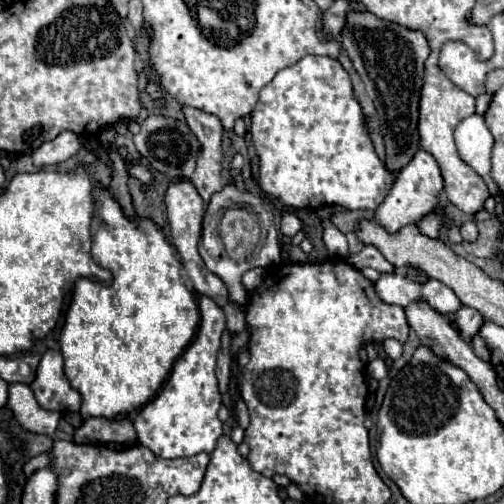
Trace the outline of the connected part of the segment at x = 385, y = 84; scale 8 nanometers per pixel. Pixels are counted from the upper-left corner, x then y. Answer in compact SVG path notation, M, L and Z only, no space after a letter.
M351 9L341 31L341 47L361 75L365 89L375 103L385 143L385 165L389 171L401 171L419 151L419 99L425 59L431 53L427 37L419 29L407 29L399 23L379 19L369 11Z

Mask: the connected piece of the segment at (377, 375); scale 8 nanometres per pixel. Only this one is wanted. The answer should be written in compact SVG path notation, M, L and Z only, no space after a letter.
M375 359L375 361L369 361L367 363L367 371L373 379L383 379L385 377L385 361L383 359Z

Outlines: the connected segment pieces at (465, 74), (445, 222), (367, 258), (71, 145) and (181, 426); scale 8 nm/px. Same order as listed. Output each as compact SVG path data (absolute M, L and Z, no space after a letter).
M449 41L445 43L439 55L439 65L443 73L469 95L477 97L485 91L485 77L469 77L476 73L475 53L464 43Z
M439 209L439 211L431 211L429 215L425 215L425 217L417 223L417 227L419 227L419 231L421 231L425 237L439 239L439 237L441 237L441 231L453 227L453 221L447 219L445 209Z
M365 245L359 253L349 257L349 265L353 265L355 269L363 269L363 267L371 267L379 273L399 273L401 269L397 269L393 263L389 263L379 249L375 249L375 245Z
M63 131L53 141L43 143L39 149L35 149L31 153L31 157L33 157L35 167L45 167L45 165L57 165L57 163L67 161L79 149L81 149L79 135L69 133L69 131Z
M199 297L199 311L201 323L193 343L173 365L163 389L137 413L133 421L139 443L165 459L213 453L217 439L223 433L223 425L217 417L221 393L215 377L215 363L221 347L221 333L225 329L225 313L209 297Z

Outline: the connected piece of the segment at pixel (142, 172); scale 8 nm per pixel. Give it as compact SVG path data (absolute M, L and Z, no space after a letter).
M137 163L137 165L133 165L133 167L129 167L129 173L131 175L135 175L139 181L143 181L145 185L149 185L149 183L153 183L153 177L151 177L151 171L143 165L143 163Z

